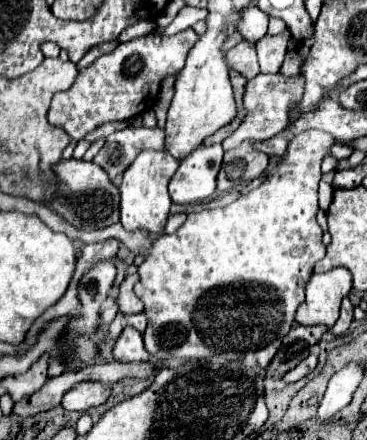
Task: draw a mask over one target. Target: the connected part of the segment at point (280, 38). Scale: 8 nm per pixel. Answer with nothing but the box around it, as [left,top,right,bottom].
[255,29,291,73]

